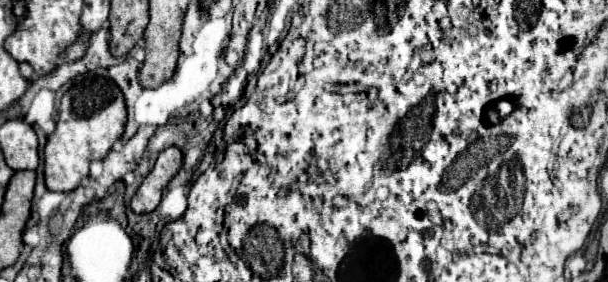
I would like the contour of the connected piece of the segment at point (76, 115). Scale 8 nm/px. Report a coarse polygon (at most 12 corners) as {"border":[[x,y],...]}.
{"border":[[106,77],[64,93],[44,149],[50,191],[74,191],[124,135]]}

